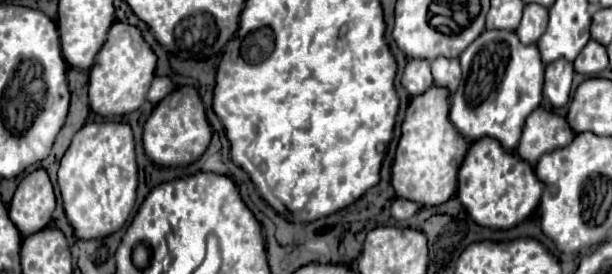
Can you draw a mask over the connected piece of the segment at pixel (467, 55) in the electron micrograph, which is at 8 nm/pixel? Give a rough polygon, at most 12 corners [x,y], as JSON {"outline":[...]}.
{"outline":[[485,30],[459,54],[449,118],[517,148],[543,100],[537,44]]}

